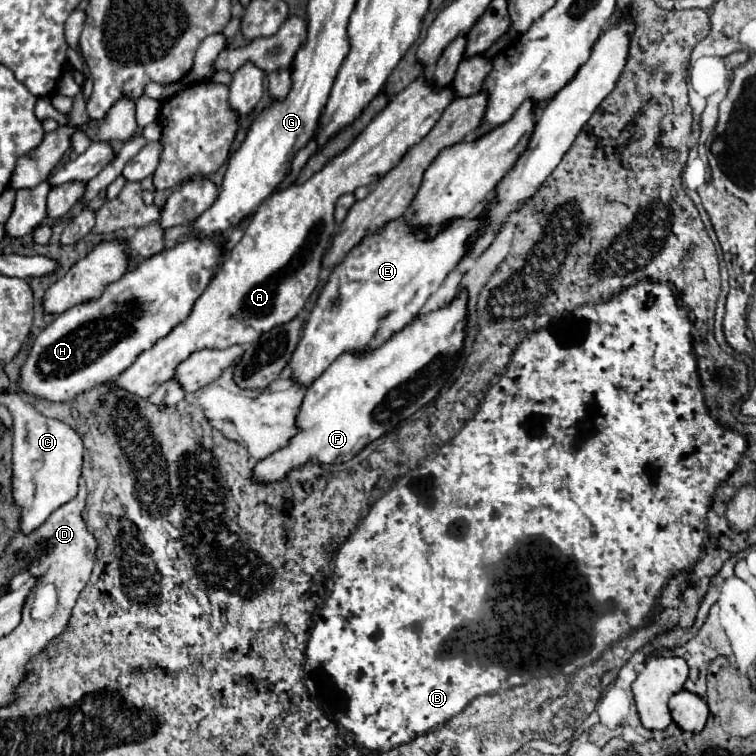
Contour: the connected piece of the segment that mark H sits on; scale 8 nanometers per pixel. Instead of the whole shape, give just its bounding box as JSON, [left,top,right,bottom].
[9,239,223,403]

